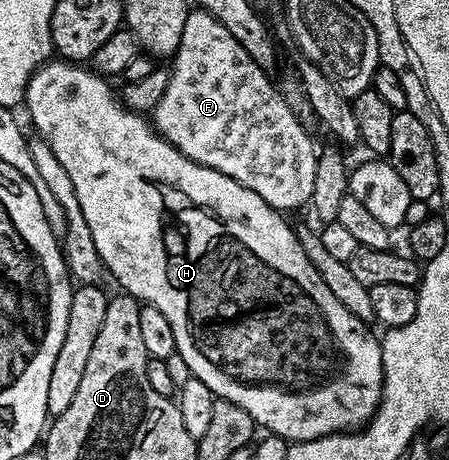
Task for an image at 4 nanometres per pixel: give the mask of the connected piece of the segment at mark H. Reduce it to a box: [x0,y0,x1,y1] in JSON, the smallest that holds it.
[23,59,384,443]

